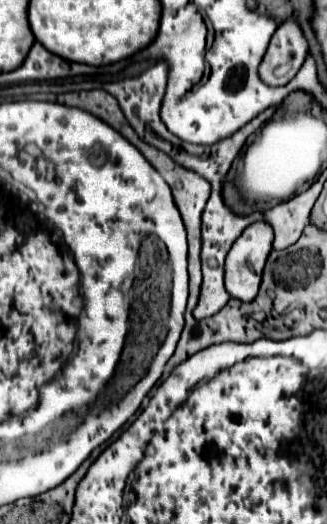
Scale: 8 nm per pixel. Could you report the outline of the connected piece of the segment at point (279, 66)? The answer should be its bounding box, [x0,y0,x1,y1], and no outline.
[259,20,307,86]

